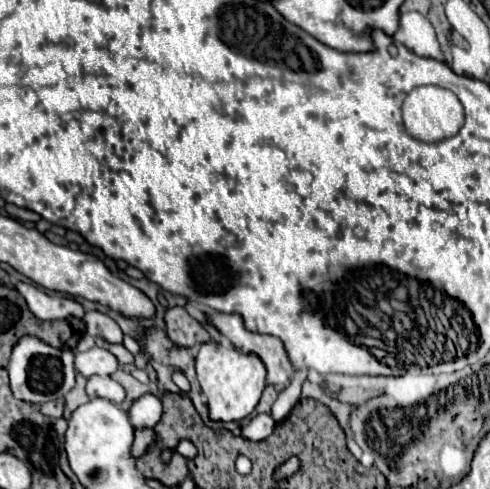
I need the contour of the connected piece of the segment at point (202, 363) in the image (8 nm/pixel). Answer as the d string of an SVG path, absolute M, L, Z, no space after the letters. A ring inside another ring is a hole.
M218 343L200 345L196 357L196 373L202 393L208 399L208 411L212 421L240 421L248 417L258 405L266 387L266 369L256 355L244 355L238 349L228 349Z

